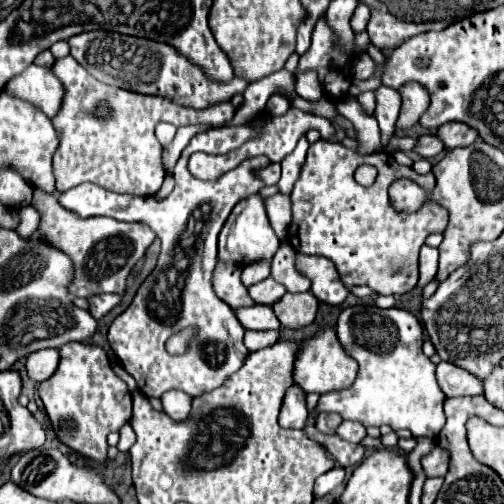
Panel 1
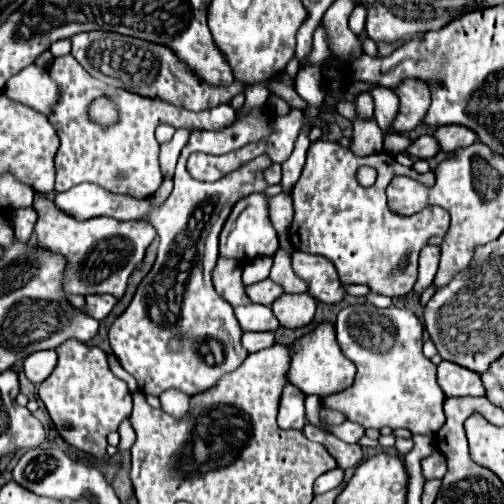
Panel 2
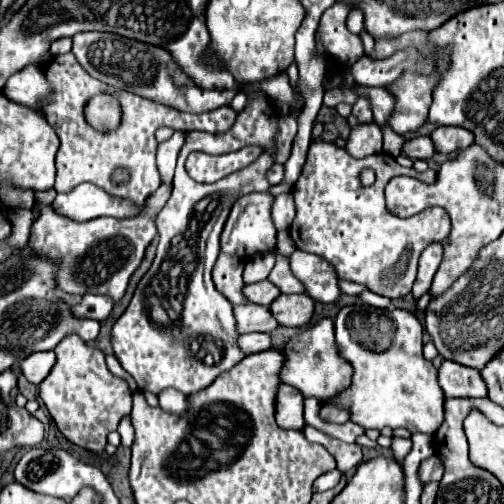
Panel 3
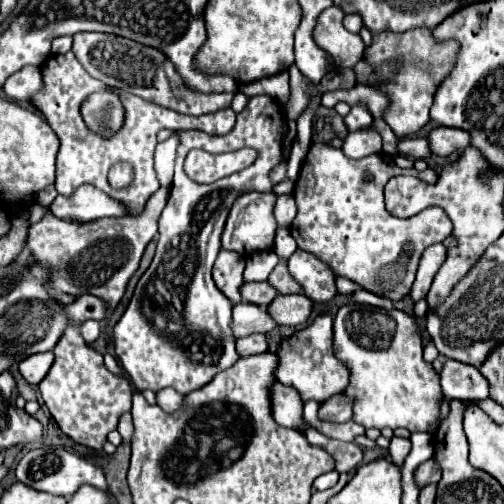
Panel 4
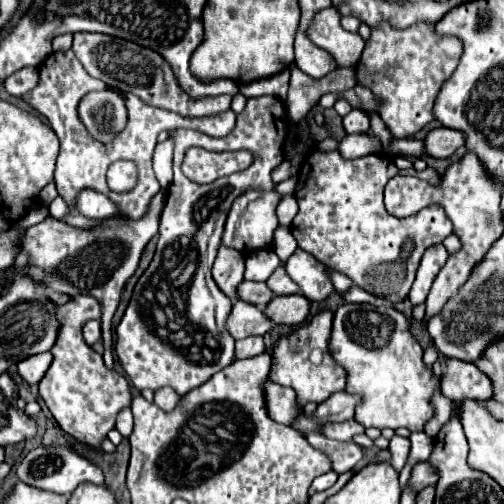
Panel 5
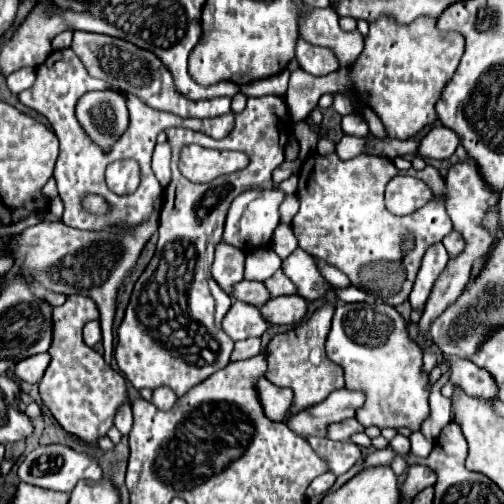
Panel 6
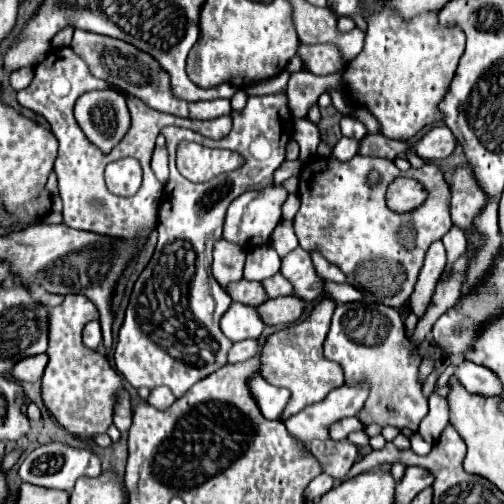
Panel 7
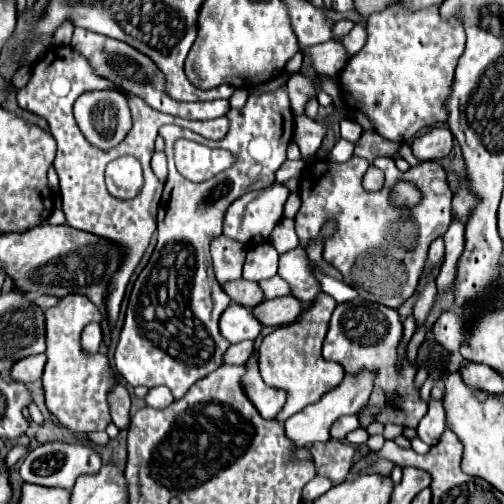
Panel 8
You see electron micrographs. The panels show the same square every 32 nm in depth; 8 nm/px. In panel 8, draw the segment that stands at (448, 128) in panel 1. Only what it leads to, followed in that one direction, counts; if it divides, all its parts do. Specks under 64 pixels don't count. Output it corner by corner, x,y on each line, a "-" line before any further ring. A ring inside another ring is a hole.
432,128
424,136
412,140
410,148
420,162
442,160
452,150
452,132
448,128

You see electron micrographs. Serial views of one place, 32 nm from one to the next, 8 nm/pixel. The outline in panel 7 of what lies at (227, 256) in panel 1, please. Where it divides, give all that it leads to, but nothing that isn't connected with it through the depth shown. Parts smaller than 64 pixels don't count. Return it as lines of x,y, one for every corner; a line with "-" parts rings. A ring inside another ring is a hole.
274,184
268,186
264,190
252,190
252,192
244,192
244,196
238,196
228,212
226,212
226,222
224,222
224,238
232,240
236,244
240,244
244,250
252,250
260,244
266,244
270,240
272,230
278,226
278,222
282,220
282,204
286,200
288,192
286,188

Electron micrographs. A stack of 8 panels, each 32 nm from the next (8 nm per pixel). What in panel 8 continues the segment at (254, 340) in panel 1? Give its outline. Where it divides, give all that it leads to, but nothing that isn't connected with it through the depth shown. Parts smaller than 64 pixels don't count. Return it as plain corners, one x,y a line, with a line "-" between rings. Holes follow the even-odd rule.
244,340
244,342
240,342
240,344
234,344
234,346
230,346
228,352
224,354
224,364
228,364
228,366
246,364
248,356
252,354
252,350
254,350
254,342
250,342
250,340

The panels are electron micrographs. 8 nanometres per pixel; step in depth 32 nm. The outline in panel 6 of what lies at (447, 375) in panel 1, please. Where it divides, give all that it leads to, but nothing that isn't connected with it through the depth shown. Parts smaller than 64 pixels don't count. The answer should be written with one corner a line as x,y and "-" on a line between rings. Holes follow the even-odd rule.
456,360
450,364
452,374
448,382
441,389
442,396
450,398
456,388
468,392
470,396
480,396
480,398
496,398
498,386
492,374
484,368
478,368
470,360

